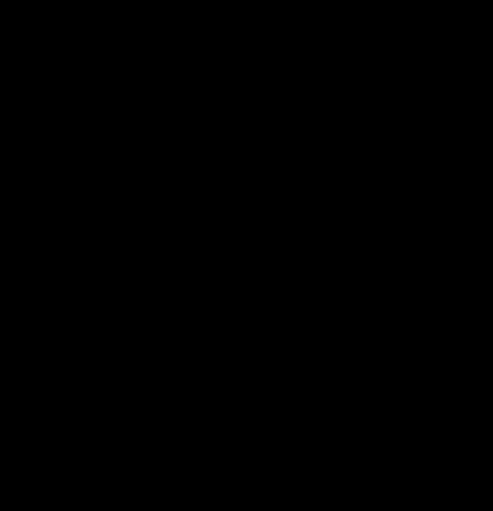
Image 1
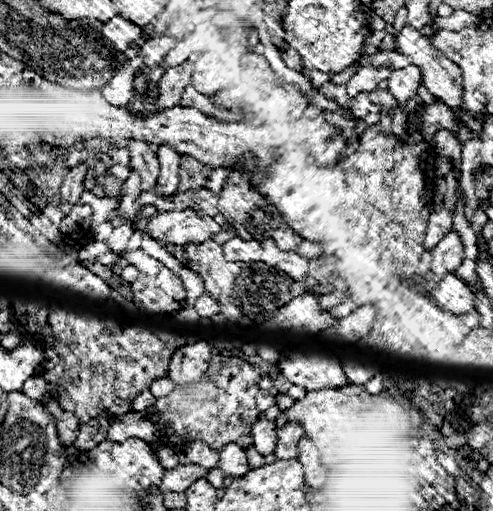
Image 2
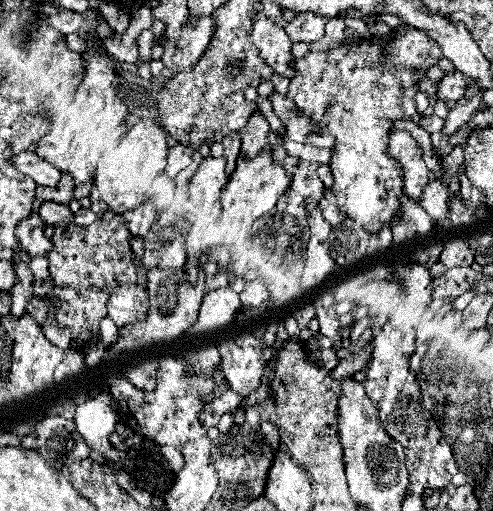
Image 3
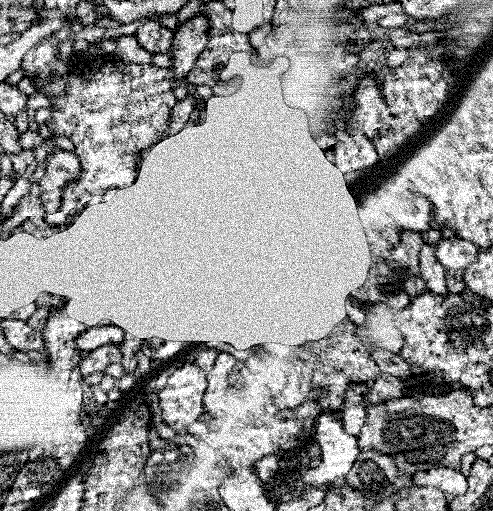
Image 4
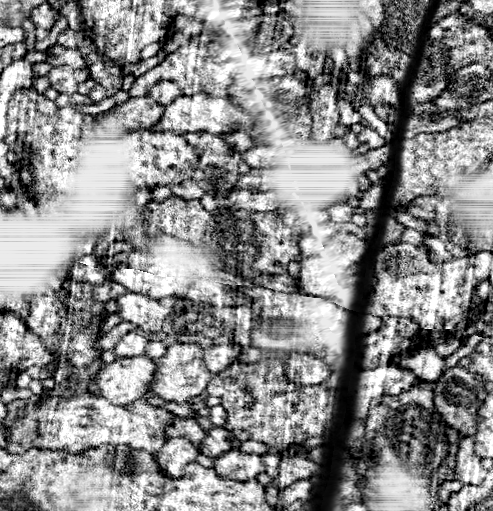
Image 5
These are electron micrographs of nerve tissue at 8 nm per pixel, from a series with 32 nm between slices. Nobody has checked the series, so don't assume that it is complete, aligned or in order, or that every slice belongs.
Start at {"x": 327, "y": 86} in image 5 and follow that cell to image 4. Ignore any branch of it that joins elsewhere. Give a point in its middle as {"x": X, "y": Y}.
{"x": 94, "y": 338}

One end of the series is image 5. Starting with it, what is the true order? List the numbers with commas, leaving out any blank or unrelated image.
5, 3, 4, 2

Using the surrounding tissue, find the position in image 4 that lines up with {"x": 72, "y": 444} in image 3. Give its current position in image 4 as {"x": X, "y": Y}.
{"x": 361, "y": 475}

